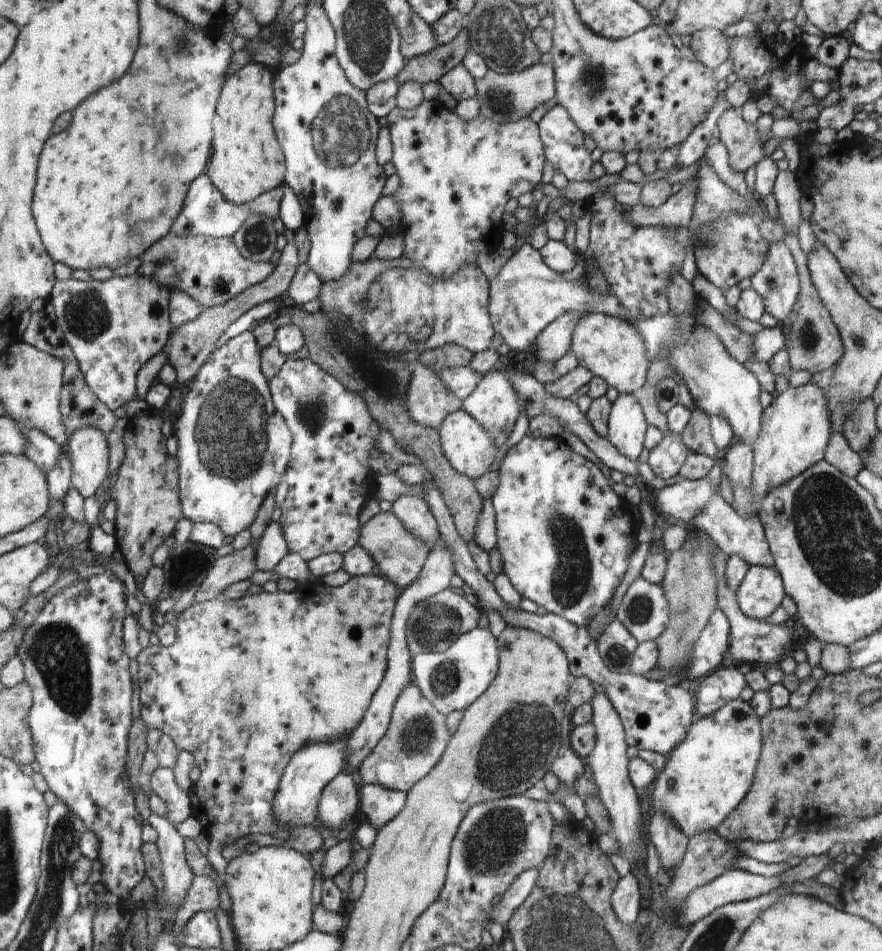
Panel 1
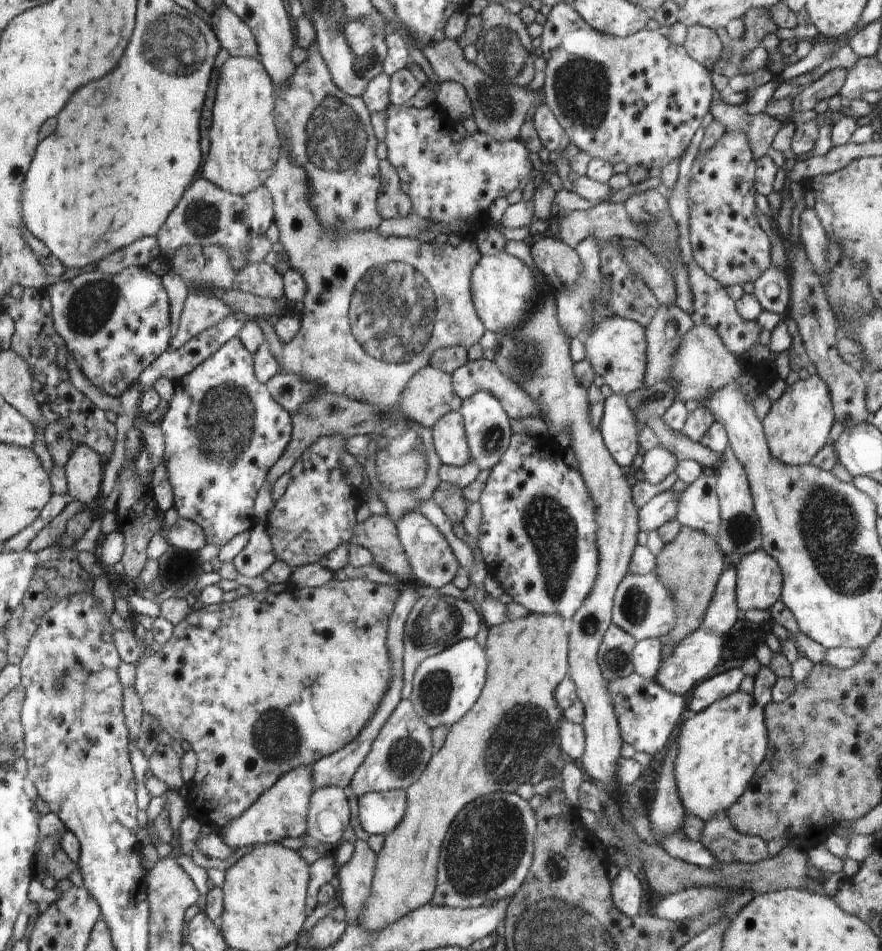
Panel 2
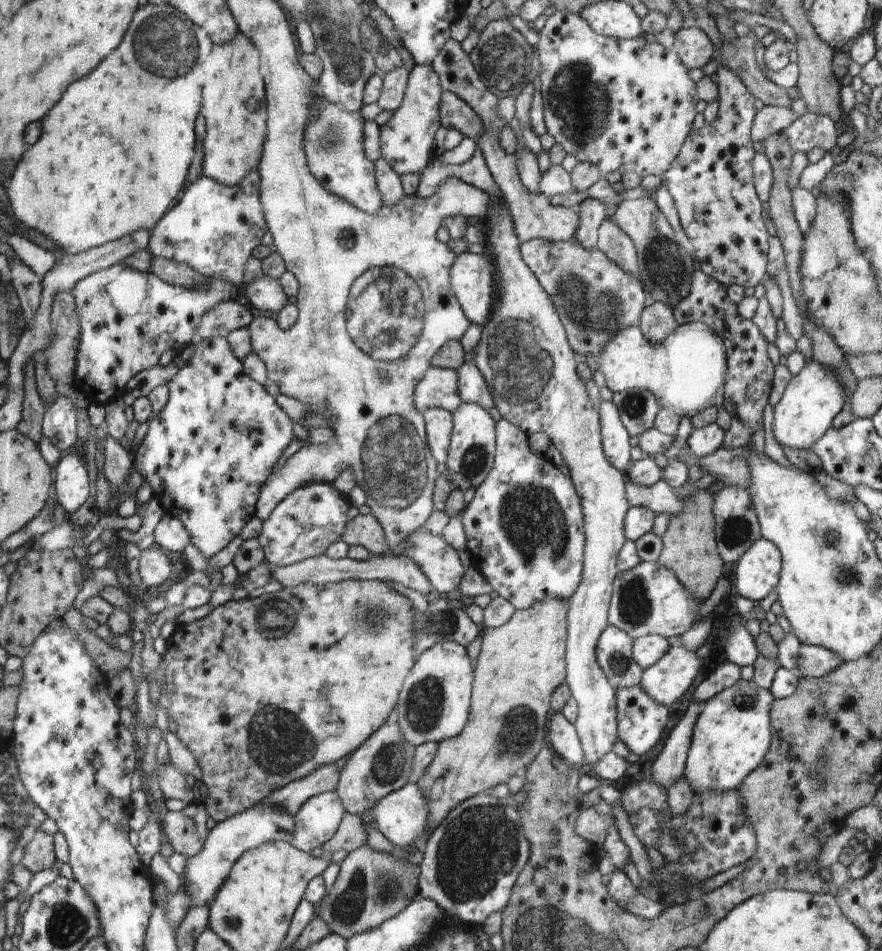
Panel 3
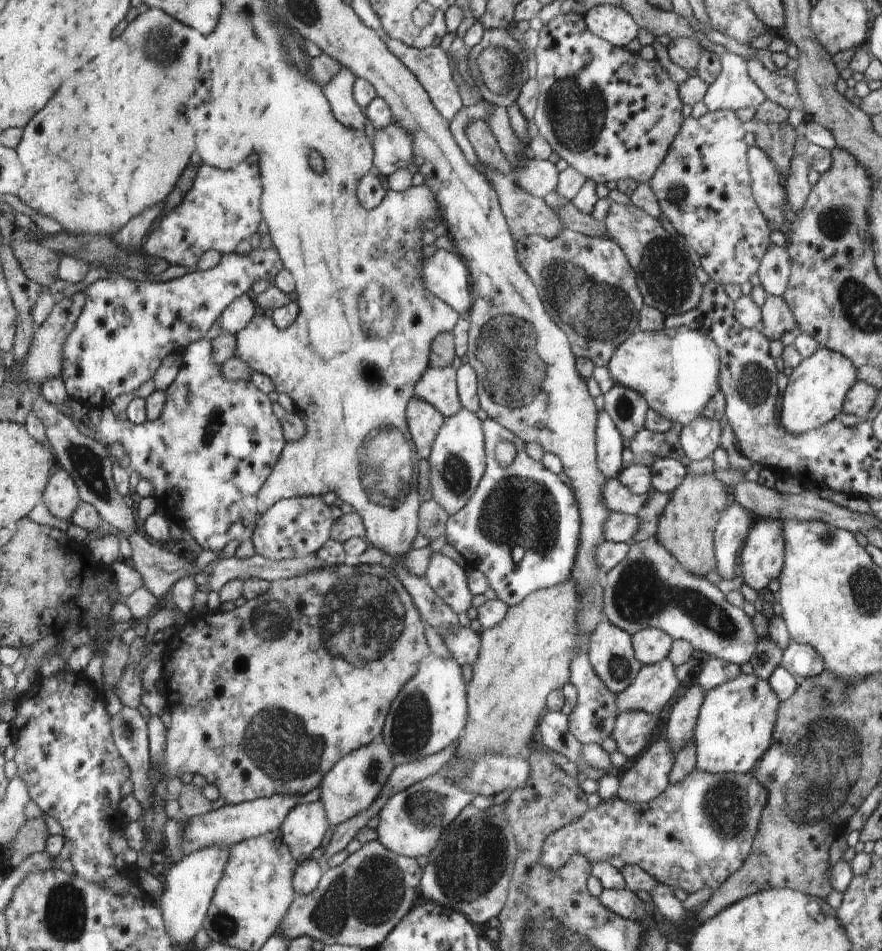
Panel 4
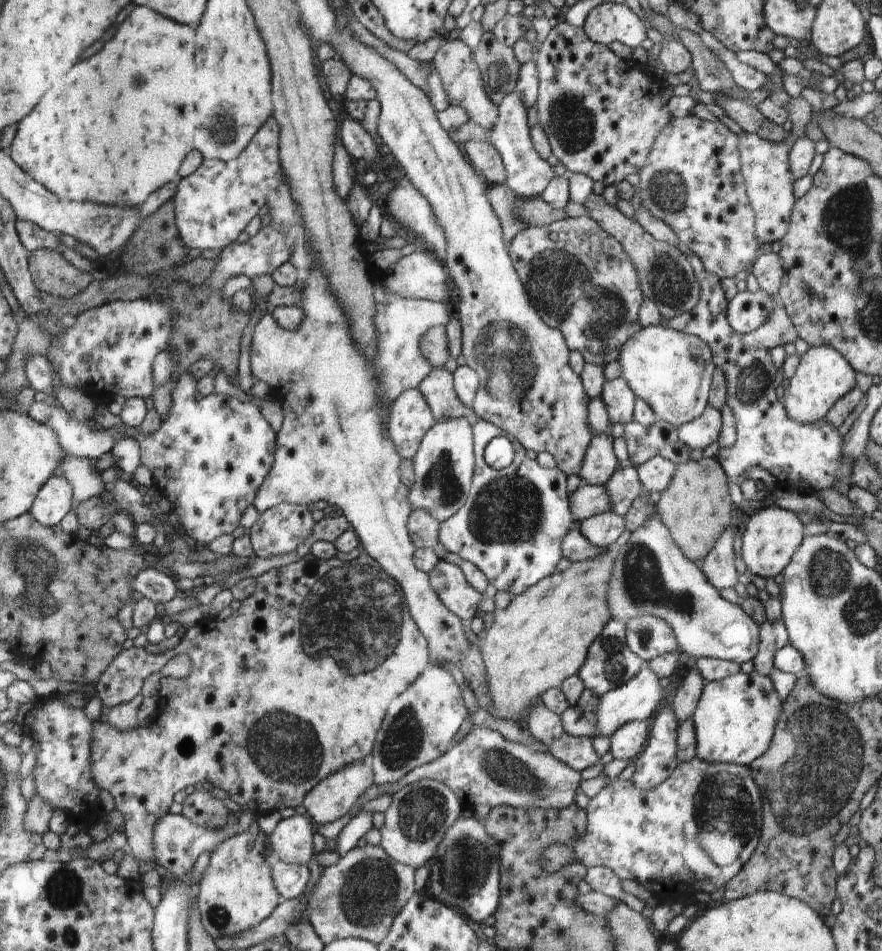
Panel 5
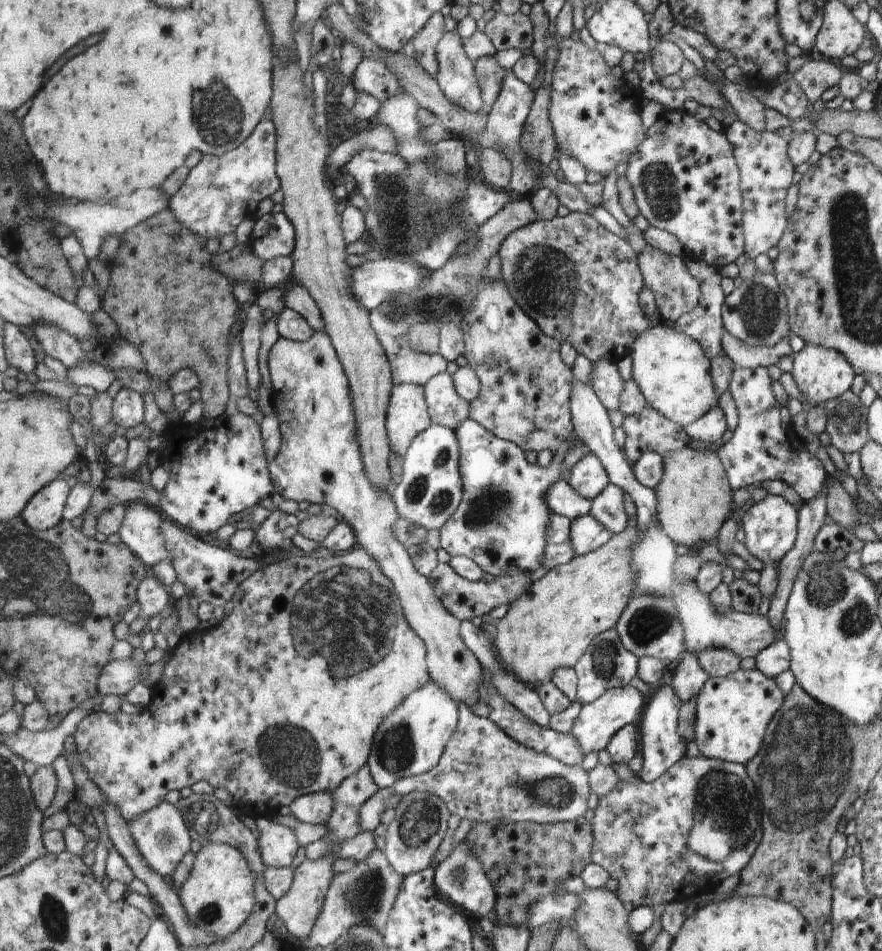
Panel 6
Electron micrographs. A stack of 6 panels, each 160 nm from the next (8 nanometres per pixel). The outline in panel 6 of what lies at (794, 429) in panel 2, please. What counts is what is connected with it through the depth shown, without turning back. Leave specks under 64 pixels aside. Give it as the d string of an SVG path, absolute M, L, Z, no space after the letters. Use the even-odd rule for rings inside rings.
M805 345L801 352L794 354L793 368L790 372L796 388L804 396L804 403L809 407L820 406L830 399L840 397L850 389L856 374L854 366L841 351L827 349L819 345Z

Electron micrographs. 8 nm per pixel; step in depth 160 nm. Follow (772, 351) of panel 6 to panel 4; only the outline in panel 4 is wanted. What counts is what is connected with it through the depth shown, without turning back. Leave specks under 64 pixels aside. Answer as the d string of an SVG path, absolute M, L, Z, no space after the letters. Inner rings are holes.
M767 295L760 310L761 324L759 331L769 342L778 340L785 332L792 332L795 335L800 333L792 311L788 308L783 297Z

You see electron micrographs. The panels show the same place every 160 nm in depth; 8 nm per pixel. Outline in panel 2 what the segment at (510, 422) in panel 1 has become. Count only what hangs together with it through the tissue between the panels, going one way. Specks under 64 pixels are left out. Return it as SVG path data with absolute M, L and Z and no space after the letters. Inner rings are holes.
M480 390L473 397L462 401L461 409L457 412L462 414L466 428L466 438L470 444L470 463L474 462L480 470L490 470L501 458L505 456L508 446L512 441L512 428L510 428L510 418L506 416L506 410L502 407L502 402L496 398L492 392Z

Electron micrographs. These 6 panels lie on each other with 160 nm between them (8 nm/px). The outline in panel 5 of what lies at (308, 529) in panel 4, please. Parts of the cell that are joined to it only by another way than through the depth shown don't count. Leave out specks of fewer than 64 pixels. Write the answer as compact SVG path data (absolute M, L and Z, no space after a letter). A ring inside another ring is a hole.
M284 502L282 505L274 506L264 513L260 513L258 520L250 528L249 538L255 553L254 557L272 558L272 556L293 553L298 546L304 545L304 542L312 536L316 525L317 522L313 519L308 506L300 504Z

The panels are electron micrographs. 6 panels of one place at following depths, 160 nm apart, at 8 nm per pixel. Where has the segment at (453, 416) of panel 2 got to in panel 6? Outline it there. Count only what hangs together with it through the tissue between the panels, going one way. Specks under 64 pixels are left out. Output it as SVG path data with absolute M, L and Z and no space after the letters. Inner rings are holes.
M394 385L389 401L388 436L392 452L401 458L409 447L432 424L428 400L422 386Z

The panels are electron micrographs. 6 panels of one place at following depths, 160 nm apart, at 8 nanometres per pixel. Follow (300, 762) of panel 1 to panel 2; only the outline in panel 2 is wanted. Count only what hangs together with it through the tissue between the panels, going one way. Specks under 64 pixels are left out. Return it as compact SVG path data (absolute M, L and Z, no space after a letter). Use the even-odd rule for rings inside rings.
M312 764L296 766L270 789L260 800L246 810L240 818L234 818L230 826L222 829L221 840L232 850L240 850L246 846L256 847L273 842L280 842L284 838L298 838L308 829L310 798L314 792L314 778L312 778Z

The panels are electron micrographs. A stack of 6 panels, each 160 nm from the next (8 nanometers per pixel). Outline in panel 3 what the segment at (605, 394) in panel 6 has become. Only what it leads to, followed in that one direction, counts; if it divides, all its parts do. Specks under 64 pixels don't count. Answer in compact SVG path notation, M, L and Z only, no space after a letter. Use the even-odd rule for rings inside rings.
M628 389L613 394L612 402L620 411L621 421L630 436L639 438L642 433L653 428L661 408L649 390Z

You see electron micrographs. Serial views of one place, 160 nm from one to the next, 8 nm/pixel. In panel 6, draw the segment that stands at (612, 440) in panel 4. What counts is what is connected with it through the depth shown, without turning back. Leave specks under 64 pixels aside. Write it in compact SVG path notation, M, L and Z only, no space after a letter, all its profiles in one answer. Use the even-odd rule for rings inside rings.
M589 452L570 470L568 484L582 494L584 498L592 501L599 497L609 485L609 474L604 472L601 460Z

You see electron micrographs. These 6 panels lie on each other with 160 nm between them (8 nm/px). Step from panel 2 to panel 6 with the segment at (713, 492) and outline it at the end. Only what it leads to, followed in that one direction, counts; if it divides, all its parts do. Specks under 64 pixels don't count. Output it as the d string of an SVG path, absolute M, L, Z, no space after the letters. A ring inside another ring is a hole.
M561 478L546 492L546 506L553 513L560 514L573 523L576 518L589 514L592 502L584 498L582 494L578 494L568 482Z

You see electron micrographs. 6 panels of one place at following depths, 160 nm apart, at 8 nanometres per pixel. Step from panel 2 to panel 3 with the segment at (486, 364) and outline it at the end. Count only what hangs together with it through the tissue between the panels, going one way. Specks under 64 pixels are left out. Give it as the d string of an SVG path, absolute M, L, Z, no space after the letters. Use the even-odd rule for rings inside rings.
M462 363L457 369L461 399L467 403L476 403L488 411L494 407L489 385L482 376L481 371L473 363Z

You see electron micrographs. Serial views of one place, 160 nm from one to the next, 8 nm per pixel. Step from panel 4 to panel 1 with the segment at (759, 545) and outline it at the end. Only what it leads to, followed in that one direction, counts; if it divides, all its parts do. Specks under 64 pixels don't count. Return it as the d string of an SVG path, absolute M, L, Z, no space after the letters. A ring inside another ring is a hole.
M750 566L748 570L748 574L736 591L738 604L748 618L758 620L758 622L766 621L766 618L785 600L784 579L776 567Z

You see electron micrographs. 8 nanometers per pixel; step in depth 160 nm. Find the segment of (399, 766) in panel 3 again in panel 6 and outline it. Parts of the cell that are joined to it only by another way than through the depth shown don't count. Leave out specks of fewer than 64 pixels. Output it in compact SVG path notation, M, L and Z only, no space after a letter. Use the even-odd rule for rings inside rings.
M314 792L303 795L293 802L287 809L300 823L310 825L326 825L330 814L334 812L333 792Z

